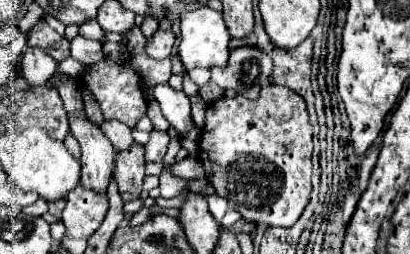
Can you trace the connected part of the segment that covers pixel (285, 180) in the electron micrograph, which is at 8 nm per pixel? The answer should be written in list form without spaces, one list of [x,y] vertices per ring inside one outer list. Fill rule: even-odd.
[[[267,85],[259,99],[237,95],[209,103],[197,157],[217,195],[227,199],[229,207],[241,213],[245,221],[291,227],[301,217],[311,193],[311,137],[313,127],[305,101],[291,89]]]

